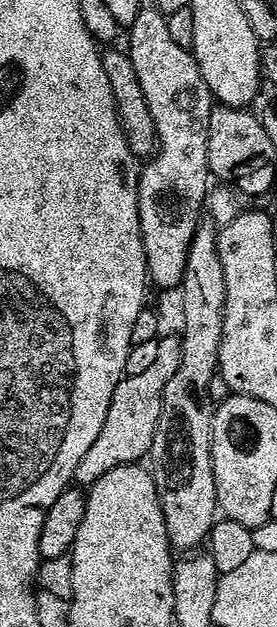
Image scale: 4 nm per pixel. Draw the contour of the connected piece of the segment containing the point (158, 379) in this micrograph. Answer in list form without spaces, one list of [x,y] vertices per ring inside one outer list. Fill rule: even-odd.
[[[165,336],[159,340],[157,359],[142,374],[124,375],[113,390],[109,414],[105,414],[105,426],[101,426],[101,434],[97,434],[93,446],[85,450],[85,458],[77,462],[74,479],[76,485],[95,484],[97,478],[101,478],[101,474],[105,474],[109,469],[119,464],[142,461],[150,453],[153,434],[157,430],[157,418],[161,414],[165,386],[169,386],[169,378],[177,374],[177,366],[181,362],[180,337]]]

